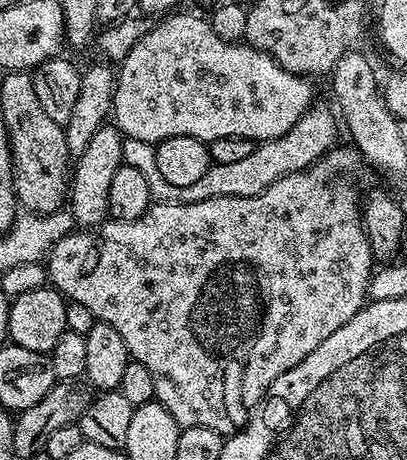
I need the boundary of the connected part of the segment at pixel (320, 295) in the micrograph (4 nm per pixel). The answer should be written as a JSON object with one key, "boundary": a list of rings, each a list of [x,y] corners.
{"boundary":[[[352,145],[334,146],[332,151],[329,151],[322,159],[312,163],[310,167],[305,168],[304,171],[296,171],[290,175],[279,177],[279,181],[275,181],[271,185],[267,185],[267,189],[263,189],[263,193],[255,193],[251,197],[211,197],[207,201],[195,201],[194,203],[167,203],[164,201],[154,202],[142,215],[135,221],[119,221],[118,219],[109,219],[108,221],[88,229],[78,229],[72,231],[67,237],[63,237],[58,241],[52,249],[49,250],[47,256],[47,277],[56,287],[66,300],[71,303],[78,303],[79,305],[87,305],[87,309],[91,309],[94,320],[99,323],[106,323],[111,325],[111,329],[116,329],[119,337],[123,337],[123,341],[129,350],[129,357],[132,362],[139,363],[146,366],[151,373],[151,381],[154,382],[153,398],[156,402],[163,405],[163,409],[167,409],[167,413],[171,413],[171,417],[175,417],[175,421],[180,427],[202,427],[203,429],[215,429],[215,433],[219,433],[222,437],[230,434],[229,415],[233,419],[237,419],[241,415],[241,410],[244,407],[248,409],[256,409],[261,406],[261,400],[269,394],[269,386],[275,382],[277,378],[283,373],[287,373],[287,369],[295,369],[295,365],[299,365],[299,361],[304,359],[313,352],[319,345],[323,345],[323,341],[327,341],[327,337],[331,337],[331,333],[335,333],[335,329],[343,329],[343,325],[347,325],[347,321],[351,321],[351,317],[355,317],[355,313],[359,313],[361,308],[367,302],[369,293],[369,278],[372,277],[375,270],[375,260],[373,258],[373,250],[369,244],[369,238],[365,232],[365,221],[363,218],[363,195],[357,192],[357,183],[353,180],[353,174],[356,173],[360,167],[363,167],[363,160],[361,154],[357,152],[357,148]]]}

